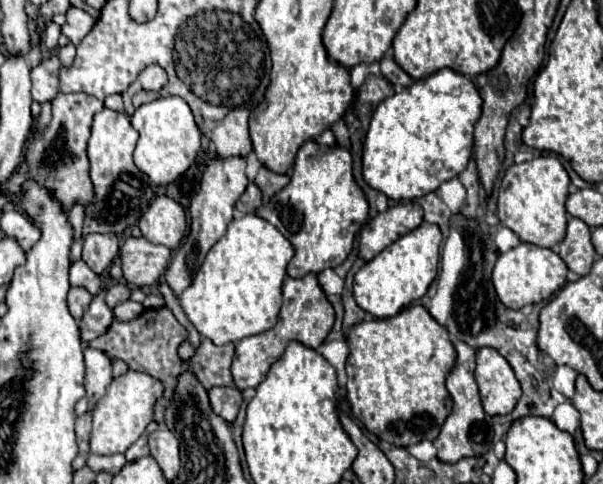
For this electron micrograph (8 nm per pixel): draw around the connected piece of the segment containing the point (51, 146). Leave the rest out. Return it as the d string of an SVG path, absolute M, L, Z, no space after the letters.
M59 93L53 101L53 117L45 129L33 129L31 139L25 149L25 163L29 165L29 179L35 179L41 187L49 189L51 195L61 203L63 211L69 213L73 205L91 203L95 189L91 187L89 177L89 159L87 159L87 139L91 131L91 119L97 111L103 109L103 103L87 93Z

